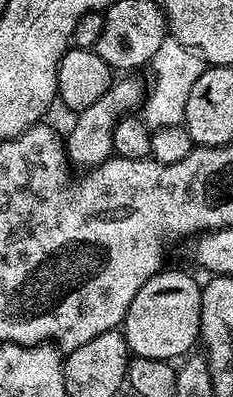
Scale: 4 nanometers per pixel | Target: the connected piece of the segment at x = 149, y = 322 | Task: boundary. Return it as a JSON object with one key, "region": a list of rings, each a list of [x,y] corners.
{"region":[[[164,270],[159,272],[129,302],[129,310],[125,314],[121,331],[127,340],[127,346],[132,357],[157,358],[158,360],[178,361],[186,357],[196,346],[199,337],[199,323],[201,322],[201,296],[203,289],[200,281],[195,281],[187,272],[170,272]]]}

